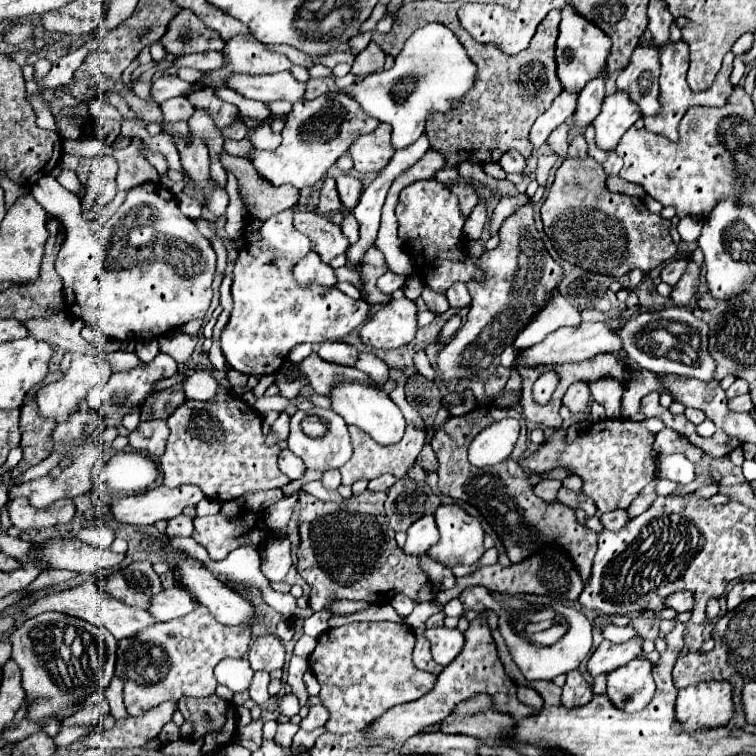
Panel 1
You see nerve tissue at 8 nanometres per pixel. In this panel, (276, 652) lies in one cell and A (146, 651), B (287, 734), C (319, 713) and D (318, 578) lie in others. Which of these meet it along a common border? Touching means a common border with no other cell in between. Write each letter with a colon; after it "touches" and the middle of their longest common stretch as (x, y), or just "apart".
A: touches (249, 647)
B: apart
C: apart
D: apart

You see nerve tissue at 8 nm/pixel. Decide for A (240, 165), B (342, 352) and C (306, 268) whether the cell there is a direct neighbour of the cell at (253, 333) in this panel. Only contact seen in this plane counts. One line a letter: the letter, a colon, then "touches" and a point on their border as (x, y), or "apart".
A: touches (277, 213)
B: touches (333, 341)
C: touches (311, 280)

